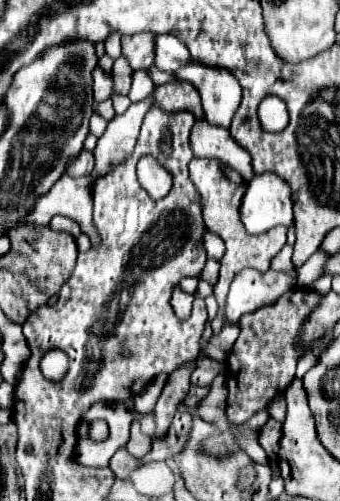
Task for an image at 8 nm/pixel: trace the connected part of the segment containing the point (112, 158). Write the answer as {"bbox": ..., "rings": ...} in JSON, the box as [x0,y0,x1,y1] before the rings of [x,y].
{"bbox":[92,95,154,179],"rings":[[[148,95],[144,101],[132,103],[124,115],[114,117],[108,123],[106,133],[98,139],[98,145],[94,149],[94,157],[96,157],[96,167],[92,171],[94,179],[106,175],[110,169],[114,169],[132,153],[140,133],[142,119],[150,111],[152,103],[154,97]]]}

